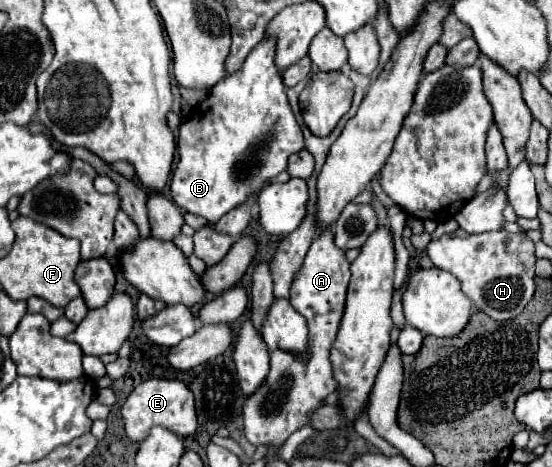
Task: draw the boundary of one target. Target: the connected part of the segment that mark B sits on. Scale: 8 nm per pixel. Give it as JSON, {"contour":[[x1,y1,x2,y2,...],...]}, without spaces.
{"contour":[[271,35,263,37,241,69,217,83,179,129,179,163,171,177,171,195,183,213,205,217,209,225,249,199,257,201,269,179,287,169,289,155,305,147,285,95,281,69,275,65,275,43,277,39]]}

